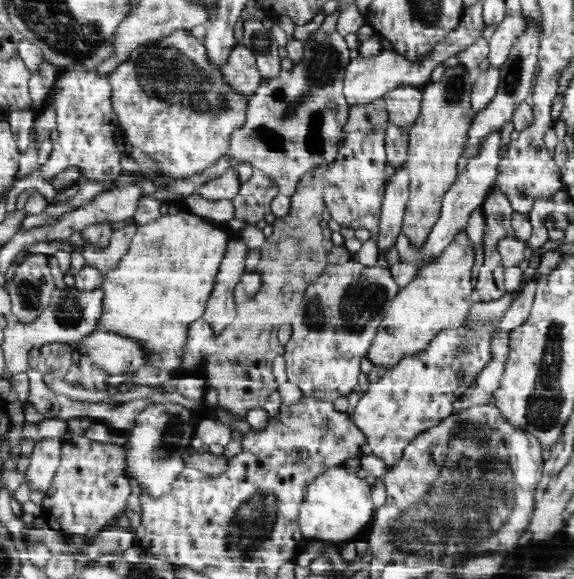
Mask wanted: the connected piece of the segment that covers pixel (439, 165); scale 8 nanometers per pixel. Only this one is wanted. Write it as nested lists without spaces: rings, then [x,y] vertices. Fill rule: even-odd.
[[[455,60],[447,63],[444,75],[420,87],[423,99],[417,118],[410,125],[407,163],[410,169],[410,199],[406,203],[401,231],[419,244],[438,219],[441,201],[457,175],[457,163],[467,140],[472,113],[473,76],[476,71],[466,63]]]

